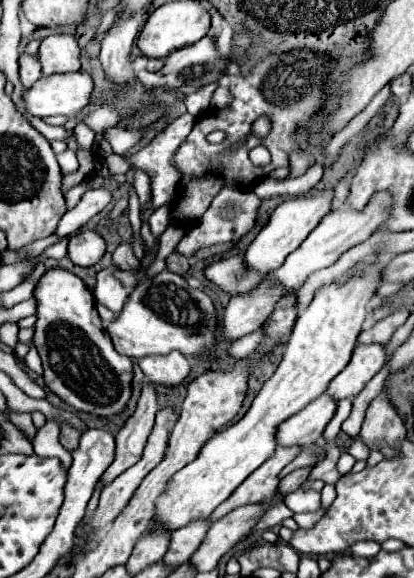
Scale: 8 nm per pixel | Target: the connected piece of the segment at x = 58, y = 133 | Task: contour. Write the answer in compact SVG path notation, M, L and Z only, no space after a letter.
M33 120L31 122L47 140L63 140L63 142L67 142L67 138L73 134L71 130L67 130L67 128L55 128L55 126L47 126L43 120Z

